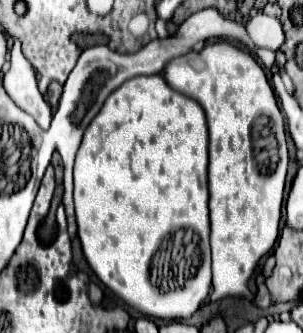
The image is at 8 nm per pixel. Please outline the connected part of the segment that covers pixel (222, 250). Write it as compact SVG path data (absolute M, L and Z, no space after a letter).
M227 42L207 44L201 52L189 52L187 56L179 56L179 58L171 60L171 64L167 64L167 68L165 68L165 80L173 90L197 100L207 114L208 188L211 192L209 210L211 210L211 252L213 252L211 300L217 302L225 296L251 296L249 288L247 288L247 280L254 275L261 256L265 256L273 248L275 240L278 240L280 235L281 204L284 201L287 176L287 172L283 172L281 182L277 182L275 172L264 177L261 172L255 172L255 158L251 156L251 124L255 122L255 118L271 116L275 122L279 122L279 126L283 124L283 114L277 108L273 88L269 86L263 68L255 62L253 56Z

